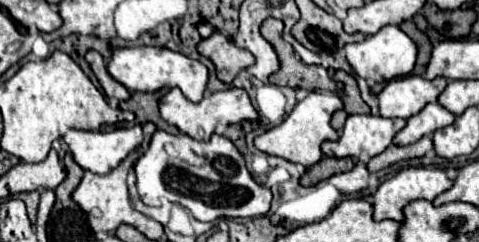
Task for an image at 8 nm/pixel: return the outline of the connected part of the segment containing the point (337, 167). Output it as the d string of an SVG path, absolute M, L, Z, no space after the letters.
M321 158L315 166L311 166L303 176L301 176L301 186L315 186L321 180L327 180L339 172L349 172L353 168L351 158Z

